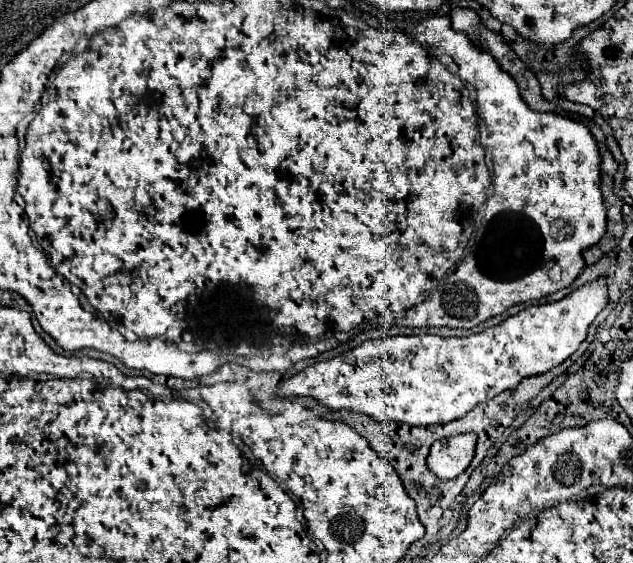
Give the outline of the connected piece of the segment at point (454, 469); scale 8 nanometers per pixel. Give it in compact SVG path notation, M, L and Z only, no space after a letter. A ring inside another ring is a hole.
M459 434L451 438L437 440L431 446L431 454L427 458L427 466L441 480L453 480L459 476L473 460L477 436L475 434Z

